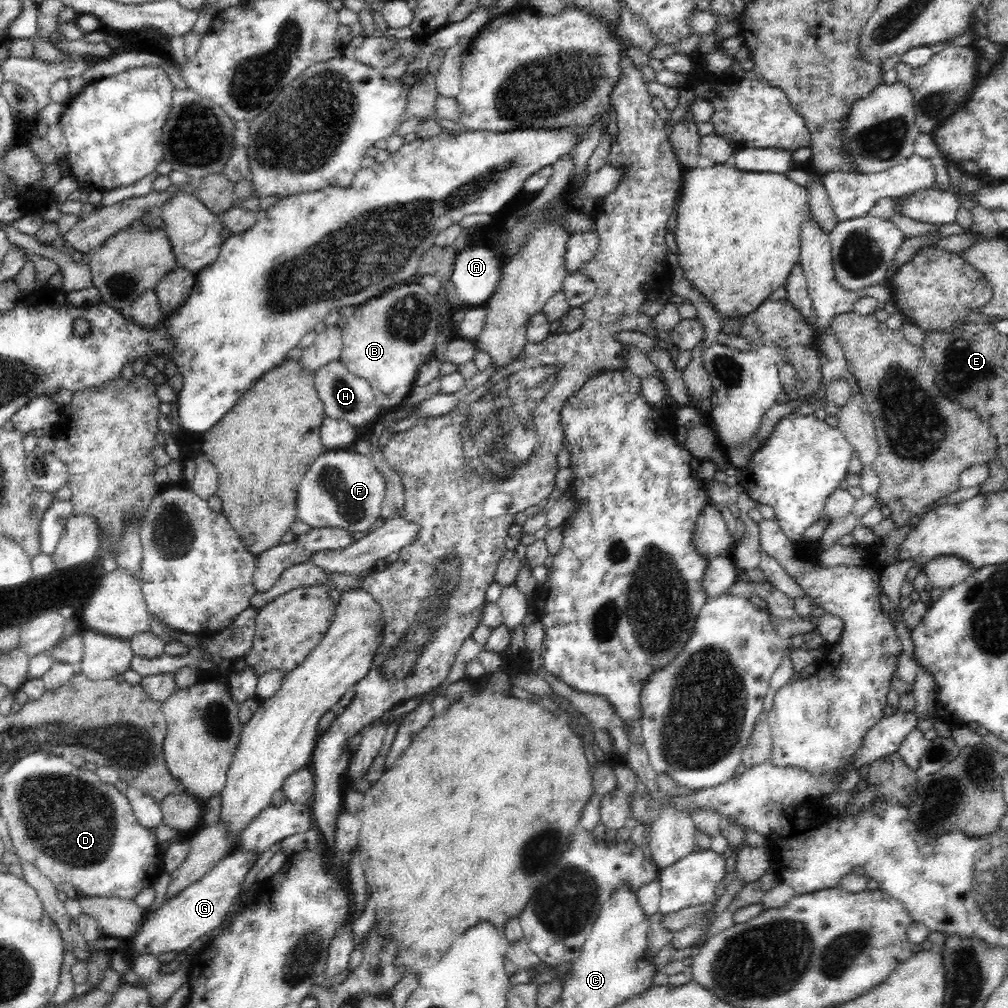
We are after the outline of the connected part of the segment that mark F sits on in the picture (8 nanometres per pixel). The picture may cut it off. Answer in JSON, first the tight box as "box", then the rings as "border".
{"box":[296,450,386,532],"border":[[[327,450],[318,454],[300,481],[296,518],[311,528],[340,527],[350,532],[364,532],[380,517],[386,494],[386,480],[374,466],[370,455],[349,450]]]}

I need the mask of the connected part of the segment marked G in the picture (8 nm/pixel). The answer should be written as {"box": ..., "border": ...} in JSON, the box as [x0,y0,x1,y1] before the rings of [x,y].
{"box":[131,850,259,957],"border":[[[238,850],[224,856],[201,880],[182,890],[179,895],[166,899],[160,908],[148,913],[142,928],[131,937],[132,948],[140,955],[148,953],[156,957],[165,953],[184,954],[196,940],[224,922],[258,858],[259,855]]]}

